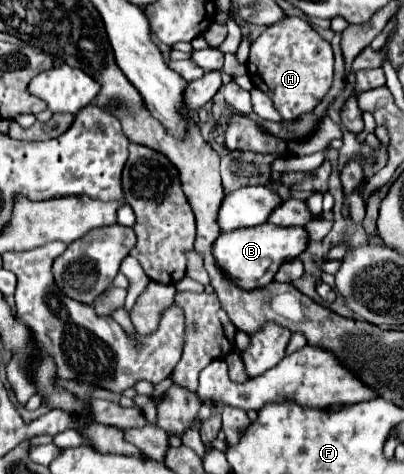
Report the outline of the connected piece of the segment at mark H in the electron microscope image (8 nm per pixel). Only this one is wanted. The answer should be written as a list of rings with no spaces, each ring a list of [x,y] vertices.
[[[284,18],[272,26],[268,26],[252,44],[250,58],[248,58],[248,76],[256,88],[260,88],[264,94],[268,94],[276,106],[276,110],[282,114],[284,120],[294,120],[300,114],[312,112],[318,102],[328,94],[332,86],[332,70],[334,70],[334,56],[330,42],[326,42],[322,36],[316,34],[316,30],[302,18]]]

